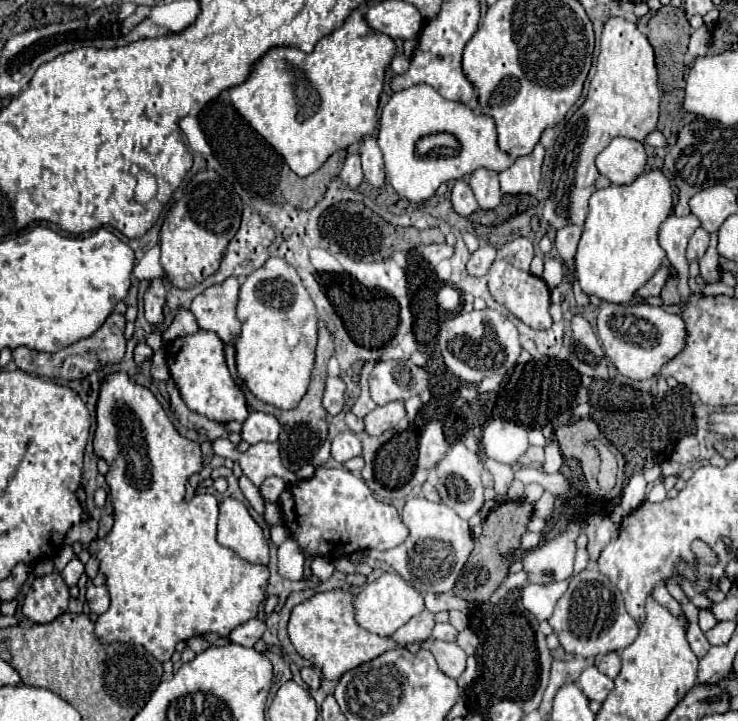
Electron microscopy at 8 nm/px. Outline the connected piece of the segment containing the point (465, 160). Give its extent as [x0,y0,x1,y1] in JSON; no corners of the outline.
[377,84,515,202]

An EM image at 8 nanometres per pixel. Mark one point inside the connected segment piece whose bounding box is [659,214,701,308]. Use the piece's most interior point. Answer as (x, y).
(674, 234)

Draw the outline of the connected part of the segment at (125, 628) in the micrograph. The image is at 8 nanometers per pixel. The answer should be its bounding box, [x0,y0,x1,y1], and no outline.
[89,372,269,662]

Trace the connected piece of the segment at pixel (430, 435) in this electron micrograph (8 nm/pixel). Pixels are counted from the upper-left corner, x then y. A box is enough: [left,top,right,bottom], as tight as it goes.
[417,420,447,468]

